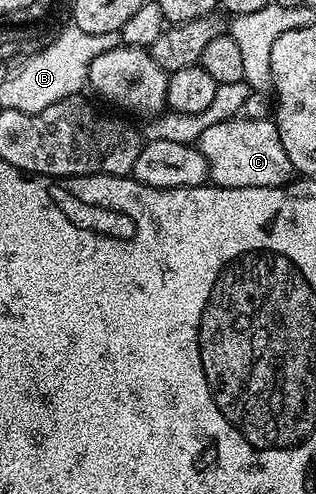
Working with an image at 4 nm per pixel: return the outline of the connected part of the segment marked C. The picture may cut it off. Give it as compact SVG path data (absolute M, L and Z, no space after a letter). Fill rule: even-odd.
M273 118L241 120L242 127L210 127L202 131L196 140L196 146L210 166L209 182L215 187L284 187L295 178L296 172L292 161L288 161L288 153L284 153L284 145L280 142L278 127Z

